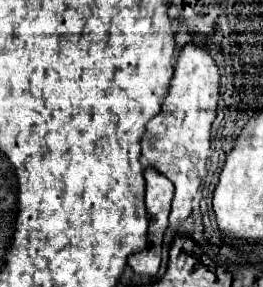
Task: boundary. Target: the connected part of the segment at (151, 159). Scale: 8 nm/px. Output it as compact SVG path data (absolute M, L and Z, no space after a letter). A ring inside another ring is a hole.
M185 45L175 61L175 73L171 77L169 93L161 105L161 113L155 115L141 141L141 153L149 167L165 175L175 185L175 197L171 205L169 223L183 223L191 215L191 203L197 195L207 169L209 135L217 111L219 99L219 71L209 53L197 45Z

